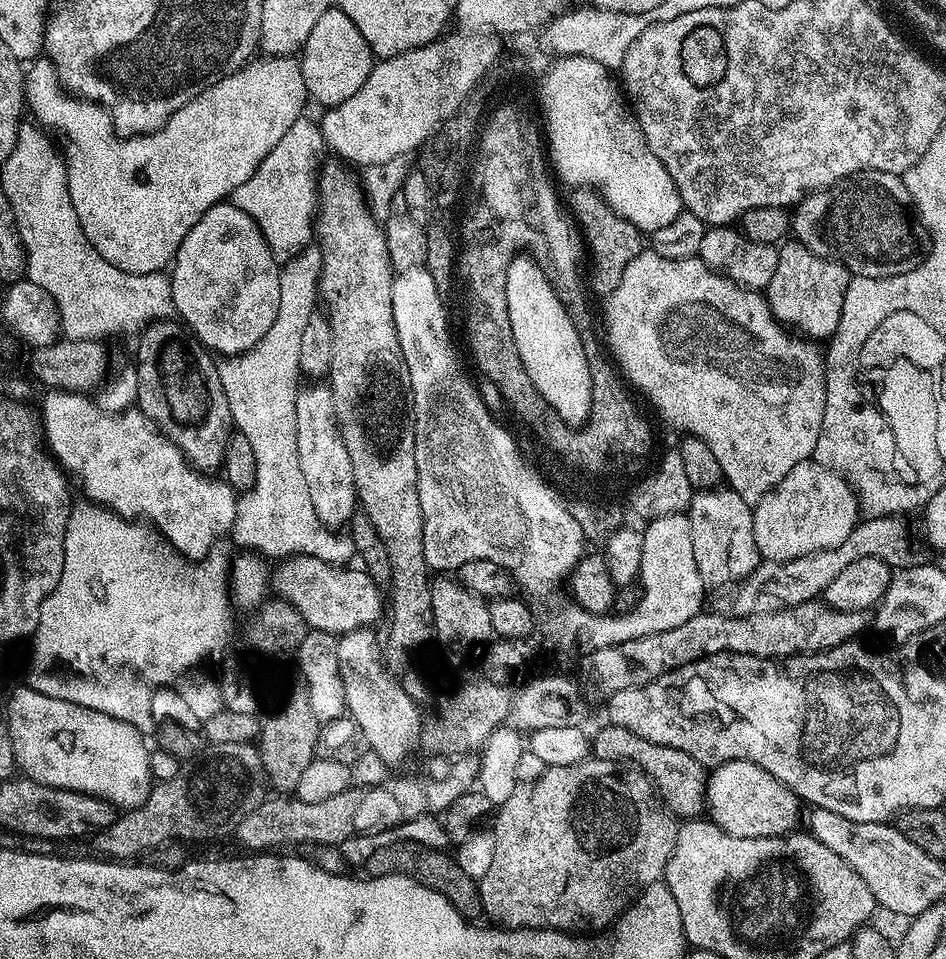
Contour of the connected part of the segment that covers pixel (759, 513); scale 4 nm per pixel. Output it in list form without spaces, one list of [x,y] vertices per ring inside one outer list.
[[[813,458],[798,462],[798,466],[794,466],[794,470],[790,470],[790,474],[782,478],[782,482],[778,482],[778,486],[774,486],[767,494],[761,496],[760,501],[752,509],[752,521],[754,542],[761,557],[764,560],[785,561],[841,546],[858,523],[858,505],[850,485],[833,468]]]

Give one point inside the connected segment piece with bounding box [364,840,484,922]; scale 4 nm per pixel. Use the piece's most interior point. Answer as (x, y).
(436, 870)

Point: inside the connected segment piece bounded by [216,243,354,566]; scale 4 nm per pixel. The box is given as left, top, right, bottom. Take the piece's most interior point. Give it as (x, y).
(276, 518)

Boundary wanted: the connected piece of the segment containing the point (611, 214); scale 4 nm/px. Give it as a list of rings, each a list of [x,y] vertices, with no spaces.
[[[573,187],[566,200],[566,208],[572,211],[571,219],[580,223],[584,236],[588,239],[588,248],[592,251],[592,280],[601,294],[613,292],[630,262],[645,247],[646,240],[639,228],[626,218],[622,218],[600,197],[600,193],[591,188]]]

